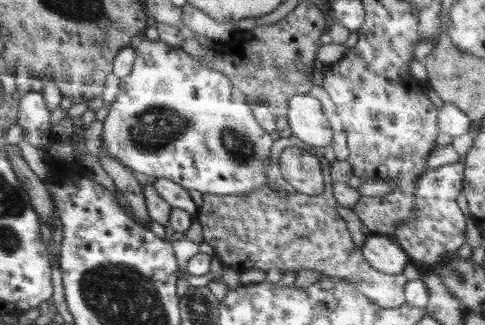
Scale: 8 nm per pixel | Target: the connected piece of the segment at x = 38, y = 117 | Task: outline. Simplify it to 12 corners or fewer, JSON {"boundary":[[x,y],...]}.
{"boundary":[[30,90],[19,107],[25,140],[45,147],[54,115],[42,92]]}

